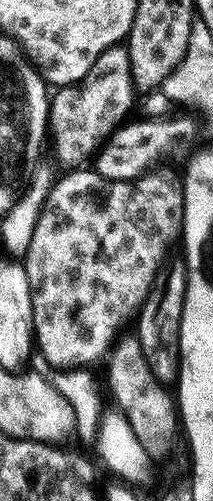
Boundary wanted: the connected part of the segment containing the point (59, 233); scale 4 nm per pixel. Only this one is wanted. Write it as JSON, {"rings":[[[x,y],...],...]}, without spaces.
{"rings":[[[148,170],[143,175],[132,180],[107,180],[104,176],[89,174],[89,176],[76,176],[80,174],[64,174],[52,185],[50,194],[44,199],[38,222],[34,226],[34,238],[30,238],[30,250],[22,258],[26,278],[29,282],[29,294],[33,308],[33,330],[35,332],[35,347],[56,370],[71,370],[81,366],[92,366],[100,359],[113,351],[120,331],[131,325],[140,315],[140,308],[148,301],[148,293],[152,291],[161,275],[160,267],[168,256],[172,247],[179,245],[184,231],[184,181],[179,175],[172,172],[154,172]]]}

